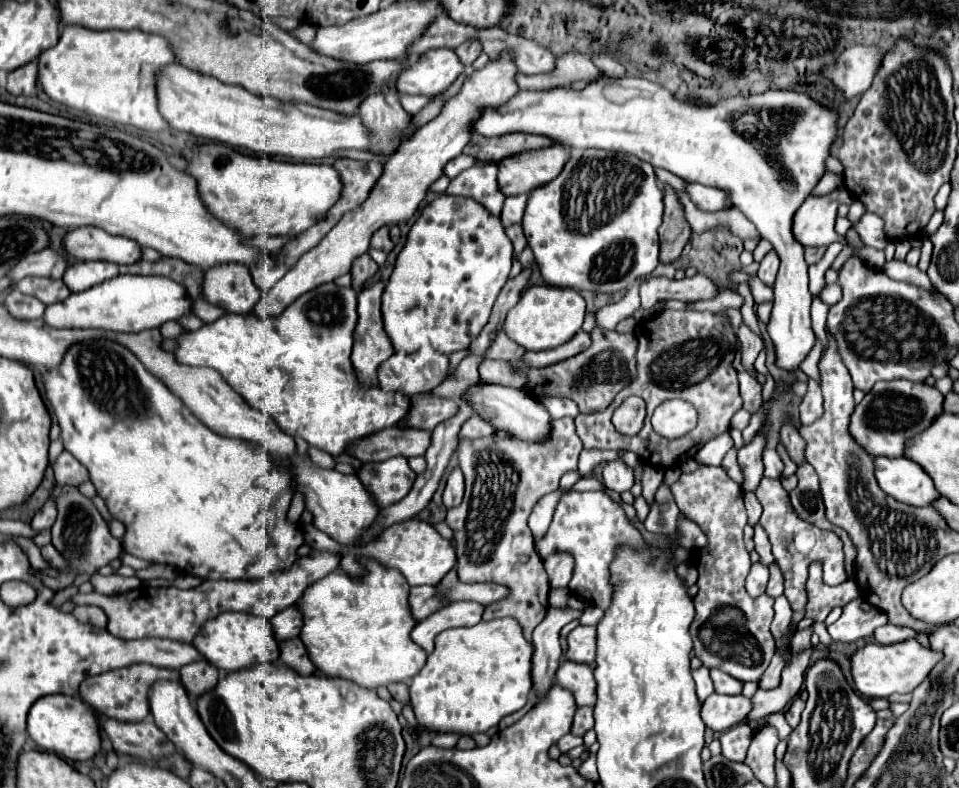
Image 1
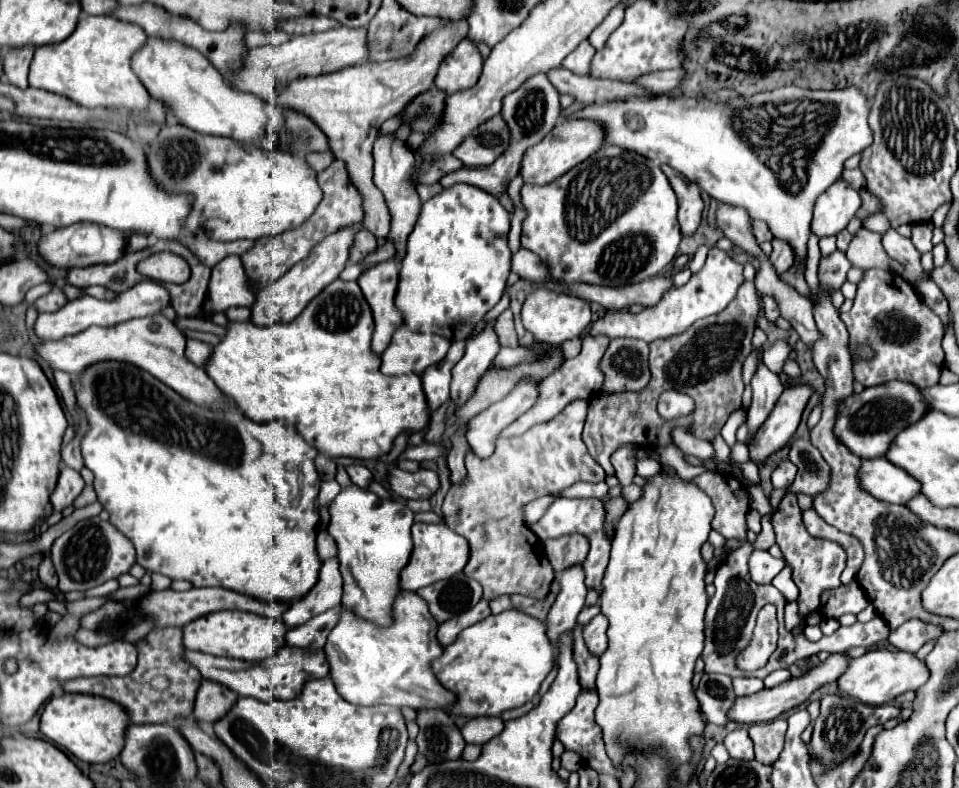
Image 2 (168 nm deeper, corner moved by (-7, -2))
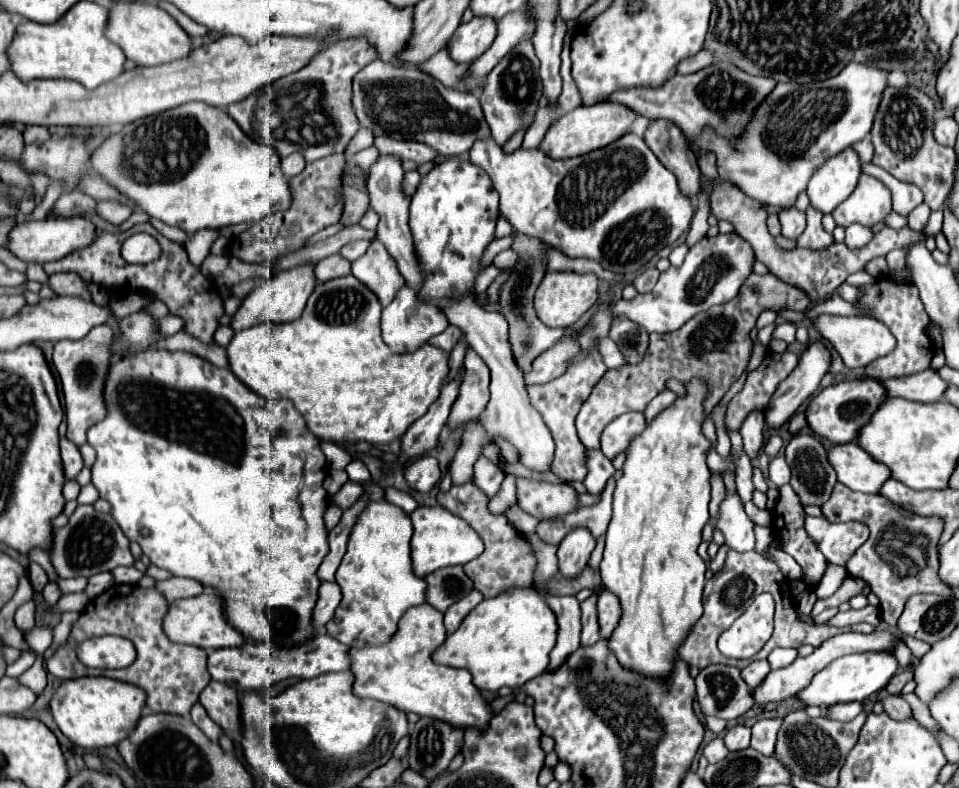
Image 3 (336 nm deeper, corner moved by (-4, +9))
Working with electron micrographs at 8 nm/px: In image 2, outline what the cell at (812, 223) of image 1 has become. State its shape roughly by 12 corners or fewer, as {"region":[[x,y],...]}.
{"region":[[838,178],[818,196],[812,232],[838,234],[860,208],[860,194]]}

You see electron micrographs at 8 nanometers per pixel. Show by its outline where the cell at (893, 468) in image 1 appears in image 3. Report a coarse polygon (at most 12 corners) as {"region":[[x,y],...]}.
{"region":[[855,441],[835,445],[829,461],[853,491],[879,493],[889,467]]}

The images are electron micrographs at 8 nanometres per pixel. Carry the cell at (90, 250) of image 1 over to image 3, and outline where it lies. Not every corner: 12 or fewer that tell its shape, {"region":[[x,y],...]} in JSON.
{"region":[[85,217],[17,223],[9,251],[57,261],[93,243]]}

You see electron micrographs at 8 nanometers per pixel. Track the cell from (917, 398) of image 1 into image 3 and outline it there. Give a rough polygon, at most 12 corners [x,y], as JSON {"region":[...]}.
{"region":[[877,379],[841,381],[807,407],[815,435],[855,441],[887,399]]}

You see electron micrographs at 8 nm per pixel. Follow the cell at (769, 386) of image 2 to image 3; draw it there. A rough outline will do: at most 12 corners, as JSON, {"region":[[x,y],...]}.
{"region":[[749,413],[739,433],[753,459],[763,447],[763,413]]}

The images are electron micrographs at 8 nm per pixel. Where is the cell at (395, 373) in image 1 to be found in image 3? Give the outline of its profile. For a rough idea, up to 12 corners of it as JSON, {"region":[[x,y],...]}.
{"region":[[407,285],[381,315],[383,341],[411,353],[443,333],[437,305]]}

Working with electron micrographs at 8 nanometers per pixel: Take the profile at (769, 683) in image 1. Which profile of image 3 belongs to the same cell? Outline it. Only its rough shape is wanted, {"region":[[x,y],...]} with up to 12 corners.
{"region":[[779,487],[773,531],[815,589],[829,561],[801,523],[801,501]]}

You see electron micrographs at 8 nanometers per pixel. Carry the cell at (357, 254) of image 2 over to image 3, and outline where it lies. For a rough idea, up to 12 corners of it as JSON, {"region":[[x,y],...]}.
{"region":[[343,185],[341,223],[359,225],[369,209],[369,195]]}

